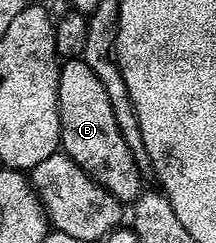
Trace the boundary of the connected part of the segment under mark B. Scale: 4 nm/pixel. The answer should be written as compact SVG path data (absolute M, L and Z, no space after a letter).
M66 59L61 62L58 71L58 114L60 115L61 152L67 153L71 159L86 172L89 177L99 181L117 201L132 203L143 192L143 174L138 171L128 143L124 143L124 135L120 135L120 127L116 123L116 115L112 113L112 103L108 101L108 91L104 91L104 83L96 77L96 71L88 67L81 59Z

